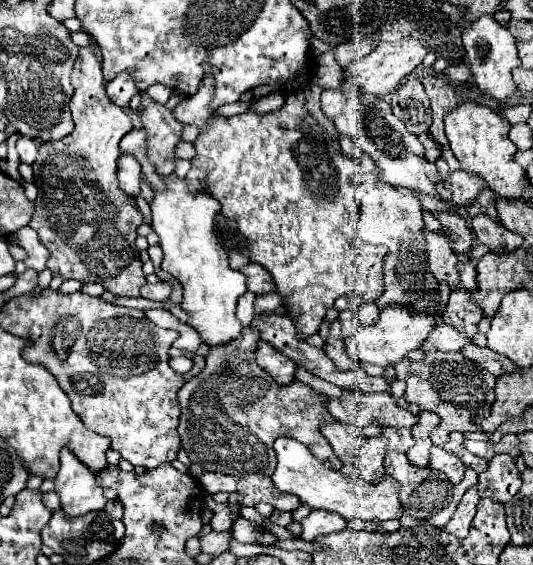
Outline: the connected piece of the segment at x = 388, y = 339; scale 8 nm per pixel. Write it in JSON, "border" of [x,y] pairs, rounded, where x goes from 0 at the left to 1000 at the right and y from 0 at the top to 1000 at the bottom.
{"border":[[[739,540],[713,549],[713,563],[705,573],[679,573],[679,644],[702,644],[713,651],[743,648],[769,619],[792,612],[814,577],[818,570],[811,559],[773,556],[762,543]]]}

